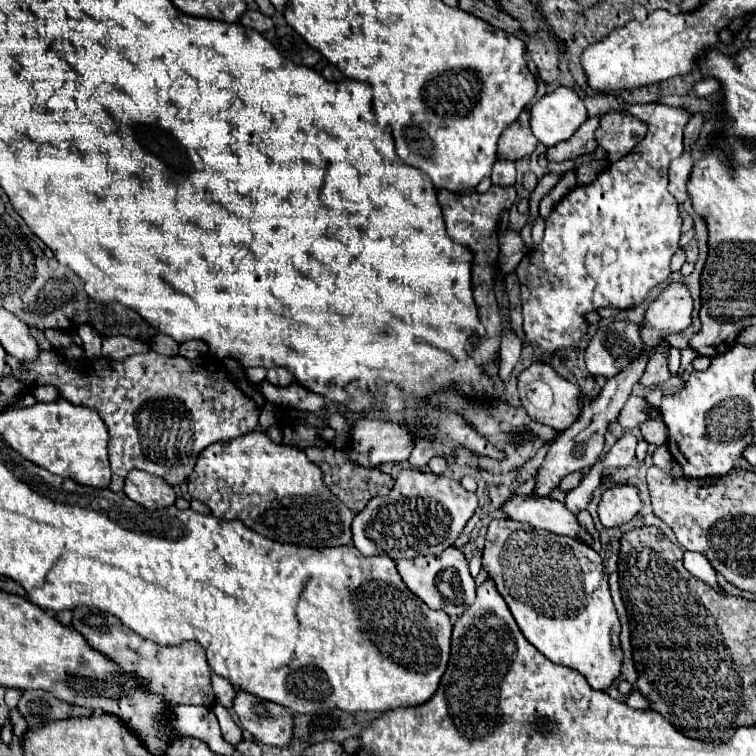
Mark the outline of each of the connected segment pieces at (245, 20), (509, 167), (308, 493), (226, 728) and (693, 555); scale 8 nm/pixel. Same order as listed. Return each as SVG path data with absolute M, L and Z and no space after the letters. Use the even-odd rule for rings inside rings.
M247 10L245 16L239 22L243 26L247 26L247 28L257 30L257 32L265 32L265 30L273 28L273 20L269 16L265 16L265 14L261 14L259 10Z
M497 160L491 174L493 186L511 186L515 184L515 162L501 162Z
M253 430L245 436L229 440L227 448L205 448L199 454L199 460L187 484L191 498L207 504L215 518L241 520L247 528L269 540L313 548L343 546L351 542L349 526L353 520L353 512L349 512L349 508L345 508L339 498L323 484L321 470L311 460L307 460L303 450L295 446L275 444L261 430Z
M217 704L217 706L213 708L213 712L215 712L217 720L219 720L219 726L221 726L223 738L225 738L227 742L231 742L231 744L237 746L237 744L243 740L243 732L241 732L241 728L235 724L235 720L231 718L229 710L223 708L221 704Z
M685 550L685 554L683 554L683 566L687 566L687 570L691 574L695 574L699 580L705 580L707 584L713 584L713 588L719 588L717 578L715 578L717 574L715 574L715 570L711 568L709 560L703 554Z

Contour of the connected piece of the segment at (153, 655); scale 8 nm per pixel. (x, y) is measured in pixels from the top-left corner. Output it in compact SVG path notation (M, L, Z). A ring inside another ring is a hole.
M87 606L73 610L73 628L83 634L91 648L113 660L123 674L133 674L139 682L145 682L147 690L161 696L167 704L199 704L213 708L215 694L211 686L211 666L199 644L183 642L179 646L159 646L123 628L115 616Z

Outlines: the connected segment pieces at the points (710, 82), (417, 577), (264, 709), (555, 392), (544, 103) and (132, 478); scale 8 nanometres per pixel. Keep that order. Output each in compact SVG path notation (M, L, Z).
M705 78L705 80L701 80L701 82L695 84L695 92L697 92L699 98L711 96L713 92L717 92L717 88L719 88L719 84L717 84L717 80L713 80L713 78Z
M447 548L439 556L417 556L413 560L399 560L397 570L413 594L417 594L429 608L443 610L451 618L459 618L465 608L475 602L475 582L469 574L465 556L457 548Z
M237 692L233 710L237 712L241 726L249 730L257 740L277 748L291 748L293 744L293 714L269 700L259 700L247 692Z
M535 362L527 370L523 370L517 376L517 388L519 388L521 406L525 408L525 412L533 420L539 420L541 424L547 424L547 426L555 428L557 432L563 432L567 426L571 426L577 420L579 412L581 412L581 406L577 402L577 398L579 398L579 386L575 386L575 384L567 382L565 378L561 378L545 362Z
M559 86L531 106L531 130L545 146L555 146L571 138L571 134L587 120L583 100L573 88Z
M133 470L125 478L125 494L137 502L139 506L145 506L149 510L159 510L159 508L169 508L175 504L175 492L173 488L143 470Z

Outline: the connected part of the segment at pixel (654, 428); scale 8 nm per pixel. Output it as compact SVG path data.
M647 420L639 426L639 432L641 436L649 442L649 444L665 444L667 440L667 426L659 420Z

